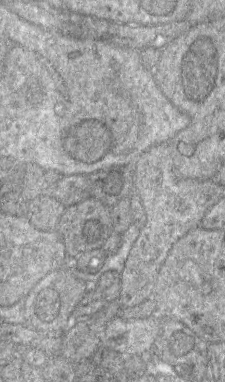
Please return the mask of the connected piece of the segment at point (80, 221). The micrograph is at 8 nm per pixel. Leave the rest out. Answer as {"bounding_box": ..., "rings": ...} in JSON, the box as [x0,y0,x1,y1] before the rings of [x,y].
{"bounding_box":[56,197,114,260],"rings":[[[93,197],[67,206],[56,231],[69,260],[75,260],[84,252],[100,249],[114,232],[110,207]]]}

